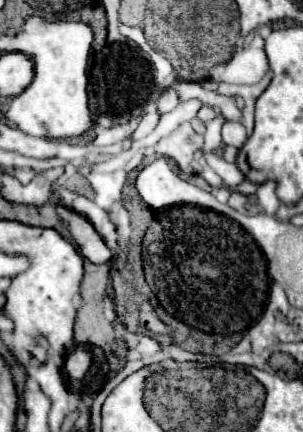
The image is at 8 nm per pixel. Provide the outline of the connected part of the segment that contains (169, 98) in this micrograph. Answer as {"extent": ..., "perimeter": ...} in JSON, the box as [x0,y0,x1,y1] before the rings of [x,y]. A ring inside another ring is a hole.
{"extent":[159,88,179,112],"perimeter":[[[167,88],[159,98],[159,112],[171,112],[179,104],[179,96],[173,88]]]}

